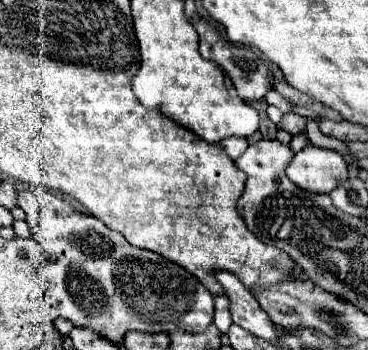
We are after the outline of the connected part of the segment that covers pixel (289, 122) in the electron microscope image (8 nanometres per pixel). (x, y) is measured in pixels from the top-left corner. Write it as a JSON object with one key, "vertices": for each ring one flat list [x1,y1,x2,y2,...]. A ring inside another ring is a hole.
{"vertices":[[287,113,287,115,283,115,283,119,281,119,281,123,277,127,289,131,295,137,299,133,305,133,305,119,295,115,295,113]]}

